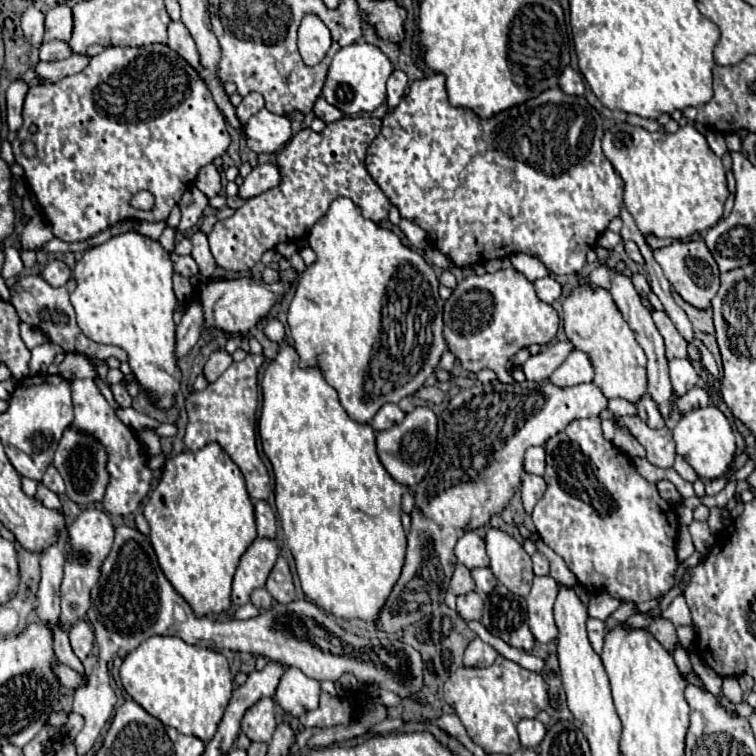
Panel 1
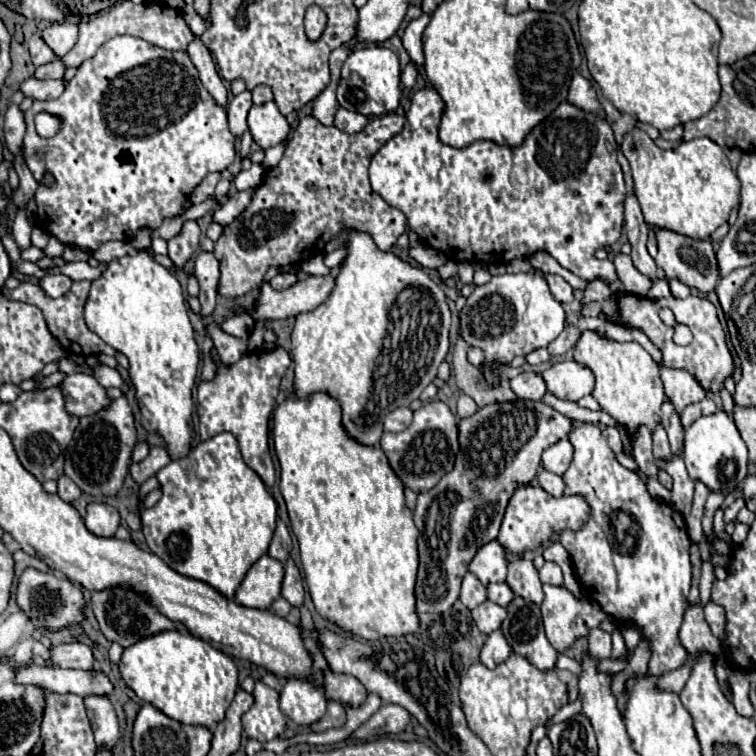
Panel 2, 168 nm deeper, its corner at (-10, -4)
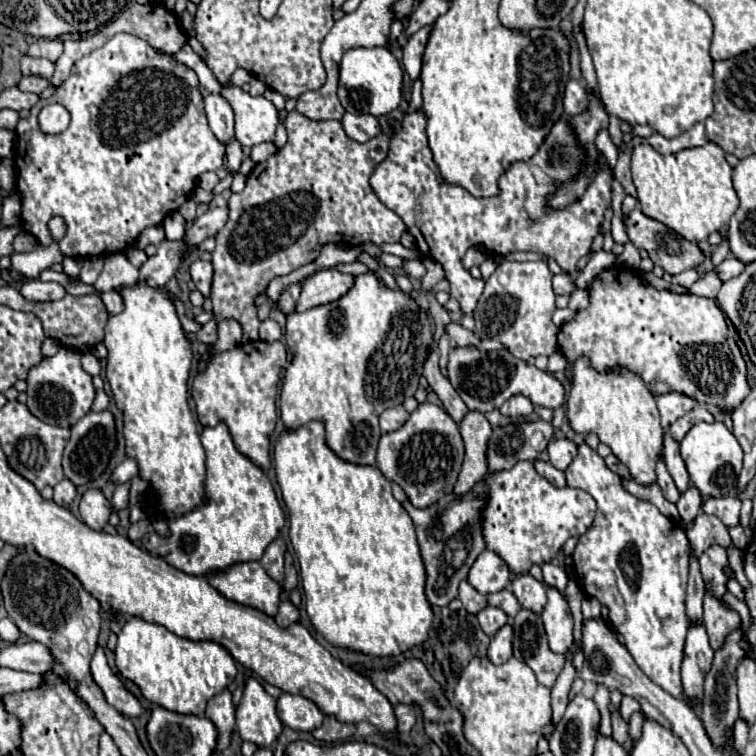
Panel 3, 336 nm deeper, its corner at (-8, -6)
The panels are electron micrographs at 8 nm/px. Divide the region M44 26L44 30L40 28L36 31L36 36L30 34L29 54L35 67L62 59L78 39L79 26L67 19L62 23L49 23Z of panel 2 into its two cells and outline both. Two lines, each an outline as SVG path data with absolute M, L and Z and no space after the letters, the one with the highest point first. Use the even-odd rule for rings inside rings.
M67 19L62 23L44 24L46 28L39 30L45 45L49 46L57 59L62 59L75 46L78 39L79 26Z
M36 31L36 36L33 36L33 33L30 34L29 54L31 56L31 62L35 67L43 66L43 64L48 64L49 62L55 62L57 60L56 55L52 53L49 46L45 45L39 31Z

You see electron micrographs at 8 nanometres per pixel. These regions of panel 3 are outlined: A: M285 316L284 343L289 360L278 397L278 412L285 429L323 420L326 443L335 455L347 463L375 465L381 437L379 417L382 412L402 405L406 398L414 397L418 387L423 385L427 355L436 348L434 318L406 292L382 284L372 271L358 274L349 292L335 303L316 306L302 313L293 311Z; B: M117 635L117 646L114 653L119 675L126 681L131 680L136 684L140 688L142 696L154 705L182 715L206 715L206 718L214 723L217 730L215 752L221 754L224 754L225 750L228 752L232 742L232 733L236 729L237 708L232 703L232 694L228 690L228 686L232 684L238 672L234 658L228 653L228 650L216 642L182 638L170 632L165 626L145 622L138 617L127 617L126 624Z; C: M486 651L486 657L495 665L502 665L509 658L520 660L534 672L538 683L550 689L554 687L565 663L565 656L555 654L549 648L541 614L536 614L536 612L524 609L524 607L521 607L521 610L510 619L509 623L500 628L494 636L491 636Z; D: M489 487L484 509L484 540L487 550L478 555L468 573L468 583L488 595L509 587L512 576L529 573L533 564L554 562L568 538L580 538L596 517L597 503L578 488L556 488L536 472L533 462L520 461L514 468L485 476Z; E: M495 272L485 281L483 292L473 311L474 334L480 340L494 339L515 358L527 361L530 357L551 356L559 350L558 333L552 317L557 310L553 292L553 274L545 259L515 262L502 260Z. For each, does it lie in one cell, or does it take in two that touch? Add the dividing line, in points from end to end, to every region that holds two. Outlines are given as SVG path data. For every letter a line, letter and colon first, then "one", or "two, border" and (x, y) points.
A: one
B: two, border (227, 689), (217, 693), (207, 702), (205, 714)
C: two, border (509, 622), (512, 629), (511, 644), (513, 657)
D: two, border (487, 549), (495, 551), (501, 557), (512, 575)
E: one

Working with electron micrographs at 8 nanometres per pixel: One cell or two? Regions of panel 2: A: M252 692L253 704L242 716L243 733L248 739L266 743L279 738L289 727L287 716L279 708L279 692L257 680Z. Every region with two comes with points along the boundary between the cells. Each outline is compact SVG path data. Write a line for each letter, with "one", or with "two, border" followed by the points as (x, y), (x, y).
A: one

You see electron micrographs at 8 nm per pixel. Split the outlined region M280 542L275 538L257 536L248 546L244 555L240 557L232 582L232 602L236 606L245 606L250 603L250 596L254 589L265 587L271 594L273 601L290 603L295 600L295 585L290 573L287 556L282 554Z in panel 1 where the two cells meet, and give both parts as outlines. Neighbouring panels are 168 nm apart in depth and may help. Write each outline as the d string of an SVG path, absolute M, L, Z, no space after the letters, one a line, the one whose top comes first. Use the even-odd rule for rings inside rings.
M257 536L240 557L232 582L232 602L236 606L250 603L254 589L265 587L266 581L282 552L275 538Z
M280 554L275 566L273 566L265 588L271 594L273 601L278 603L290 603L295 600L295 585L292 582L293 576L290 573L287 556Z

